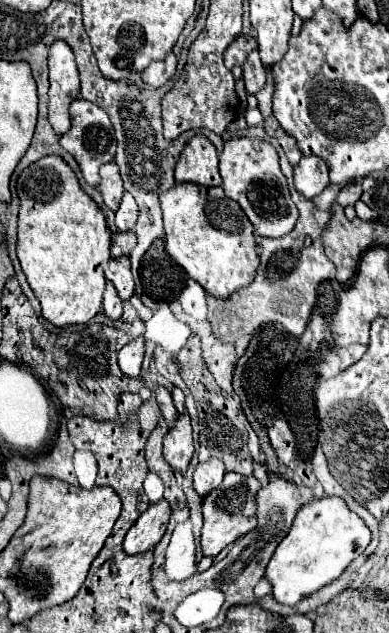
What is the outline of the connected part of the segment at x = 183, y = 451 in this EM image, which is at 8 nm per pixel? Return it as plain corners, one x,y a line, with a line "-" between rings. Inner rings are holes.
181,415
169,429
163,441
163,459
177,473
185,473
193,455
193,437
189,415

